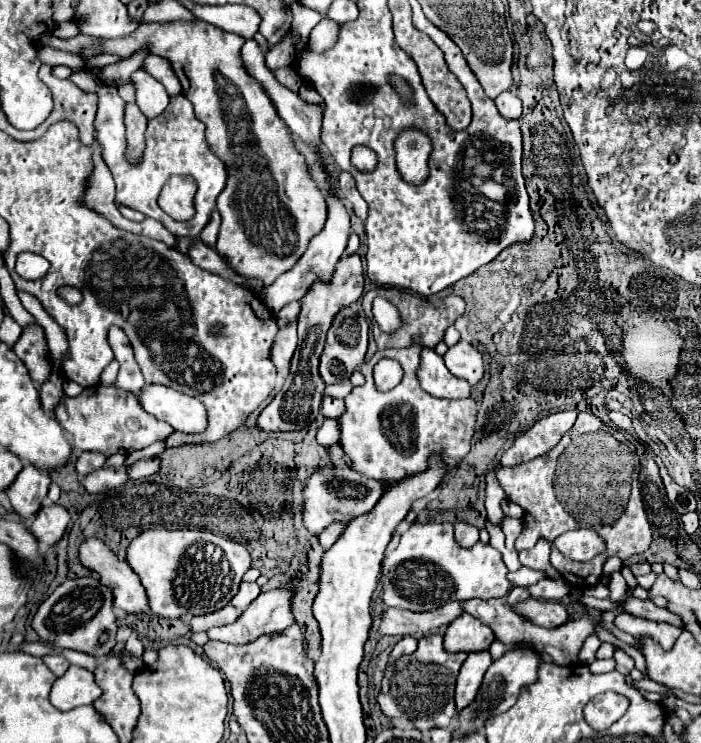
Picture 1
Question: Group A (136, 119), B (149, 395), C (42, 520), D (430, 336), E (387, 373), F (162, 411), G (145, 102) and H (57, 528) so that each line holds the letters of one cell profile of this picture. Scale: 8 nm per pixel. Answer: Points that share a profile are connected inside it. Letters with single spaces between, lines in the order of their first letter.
A
B F
C H
D
E
G

